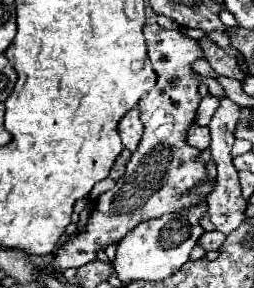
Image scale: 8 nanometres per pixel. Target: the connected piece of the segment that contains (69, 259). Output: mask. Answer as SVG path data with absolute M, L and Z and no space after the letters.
M147 24L143 34L153 70L159 76L155 88L137 104L145 126L143 138L127 164L127 172L121 176L115 188L97 198L85 232L73 236L59 248L53 262L47 266L51 272L79 268L93 262L97 258L97 250L103 250L107 244L117 244L139 222L175 212L179 208L195 206L201 194L207 196L213 190L213 182L207 182L197 192L187 194L189 188L205 178L205 164L199 160L199 150L185 142L187 128L193 122L195 110L201 102L197 94L199 82L189 66L193 60L203 56L203 50L195 40L185 38L179 30L165 30L159 24Z

